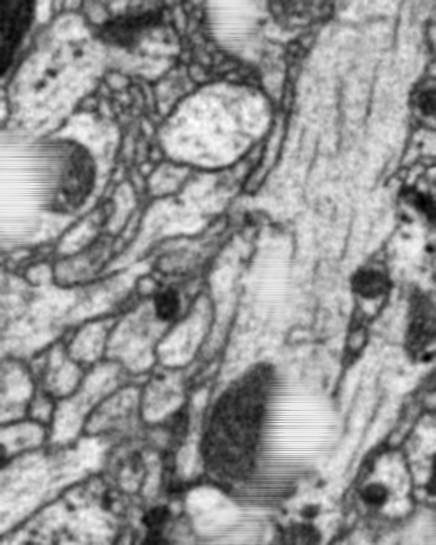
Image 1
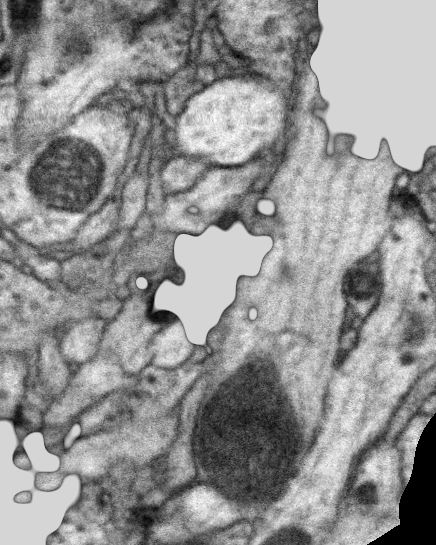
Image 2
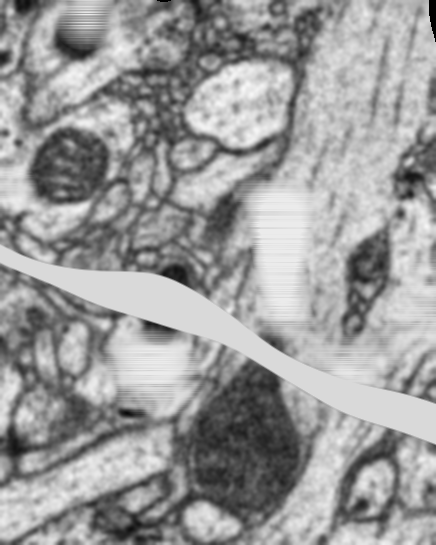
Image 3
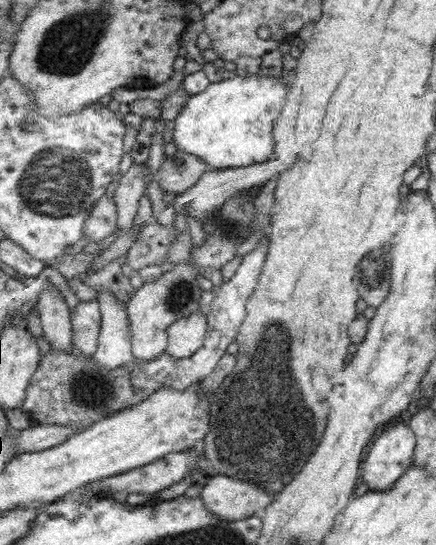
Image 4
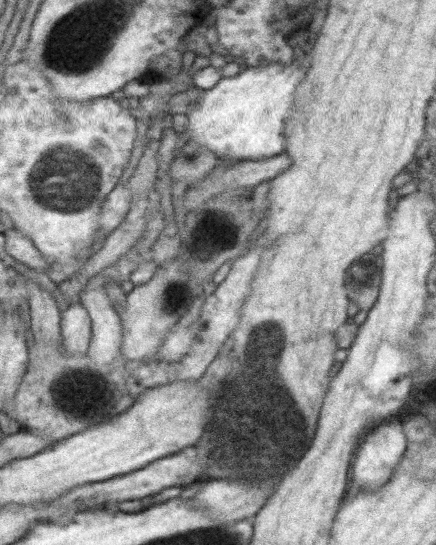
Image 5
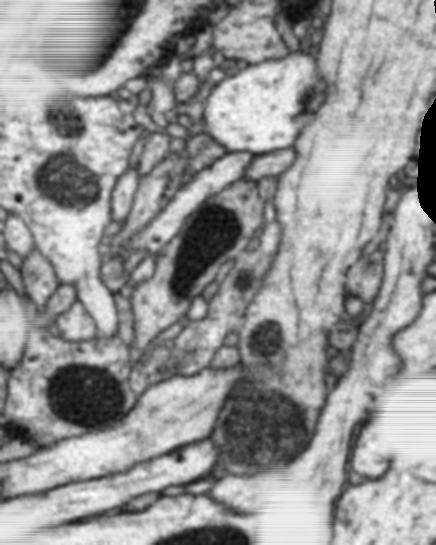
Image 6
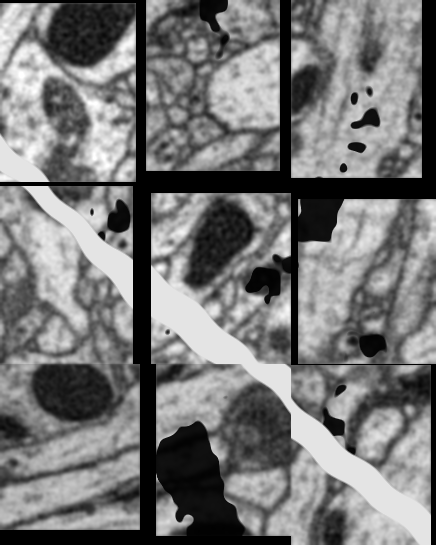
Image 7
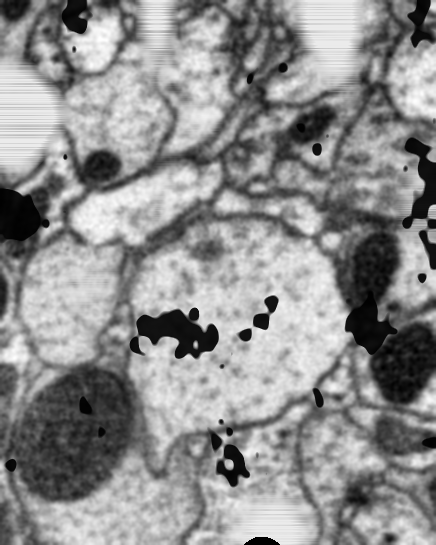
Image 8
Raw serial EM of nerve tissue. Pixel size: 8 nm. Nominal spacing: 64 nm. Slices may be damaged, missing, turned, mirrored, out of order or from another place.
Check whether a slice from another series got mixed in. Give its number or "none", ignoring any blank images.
8

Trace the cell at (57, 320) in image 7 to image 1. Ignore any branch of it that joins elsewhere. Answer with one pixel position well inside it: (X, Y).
(88, 344)

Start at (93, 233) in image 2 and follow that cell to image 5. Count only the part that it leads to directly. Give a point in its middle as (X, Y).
(113, 213)

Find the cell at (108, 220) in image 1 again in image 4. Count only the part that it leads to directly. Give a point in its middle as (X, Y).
(131, 186)

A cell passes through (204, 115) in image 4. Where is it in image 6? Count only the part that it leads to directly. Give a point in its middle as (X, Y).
(262, 109)

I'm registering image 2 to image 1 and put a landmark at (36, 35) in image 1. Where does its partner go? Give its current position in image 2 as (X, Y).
(45, 33)

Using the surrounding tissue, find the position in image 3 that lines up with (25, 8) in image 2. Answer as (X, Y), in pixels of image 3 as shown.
(28, 0)

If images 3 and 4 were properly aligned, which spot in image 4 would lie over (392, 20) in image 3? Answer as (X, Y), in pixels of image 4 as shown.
(377, 40)

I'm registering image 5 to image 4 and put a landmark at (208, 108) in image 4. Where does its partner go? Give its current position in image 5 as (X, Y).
(218, 103)

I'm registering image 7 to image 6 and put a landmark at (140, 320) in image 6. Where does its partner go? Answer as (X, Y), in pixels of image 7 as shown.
(116, 337)

